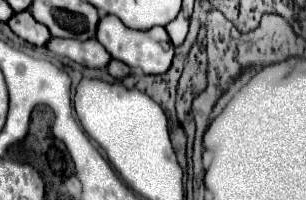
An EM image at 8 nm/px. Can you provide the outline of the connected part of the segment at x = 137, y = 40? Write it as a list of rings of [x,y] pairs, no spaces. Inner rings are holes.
[[[103,16],[97,28],[97,40],[103,44],[103,48],[117,60],[125,62],[127,66],[141,70],[143,74],[163,74],[169,70],[171,60],[173,60],[173,44],[171,38],[167,36],[165,28],[155,26],[147,32],[141,30],[131,30],[127,28],[117,16]]]

